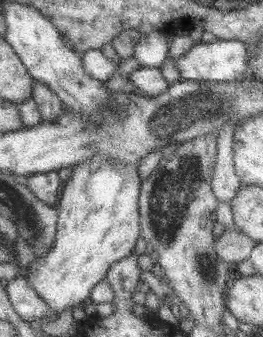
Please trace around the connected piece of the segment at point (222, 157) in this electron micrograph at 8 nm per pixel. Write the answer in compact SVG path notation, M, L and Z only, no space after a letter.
M225 121L216 137L216 157L212 172L211 190L219 203L229 203L241 186L233 168L232 134L236 123Z

